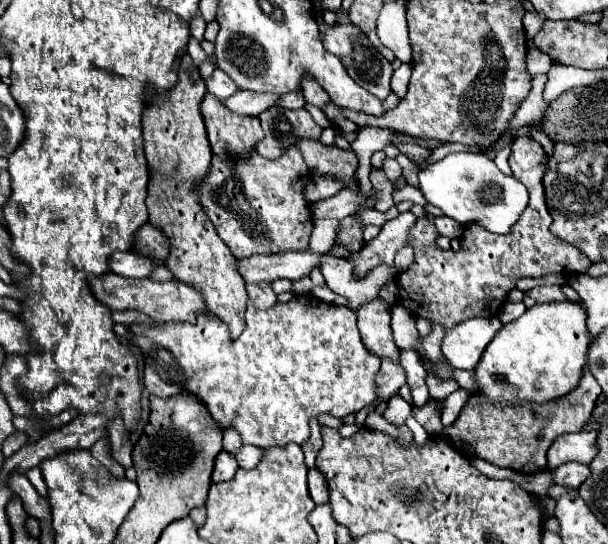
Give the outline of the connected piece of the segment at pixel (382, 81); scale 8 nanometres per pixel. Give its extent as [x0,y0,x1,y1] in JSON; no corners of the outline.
[320,23,392,99]

